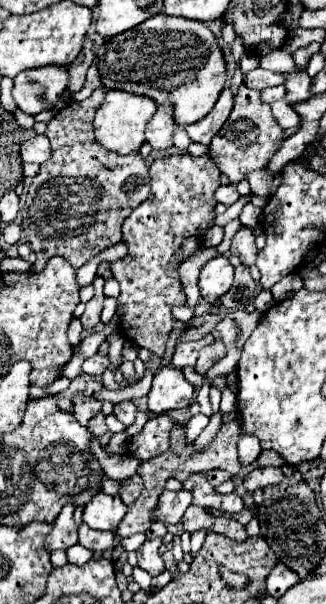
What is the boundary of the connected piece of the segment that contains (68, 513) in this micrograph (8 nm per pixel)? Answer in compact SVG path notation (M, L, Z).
M67 504L61 514L57 516L55 524L53 524L53 532L47 536L47 544L45 548L49 552L59 550L59 548L71 548L73 544L77 544L77 528L73 522L73 512L75 512L75 504Z

